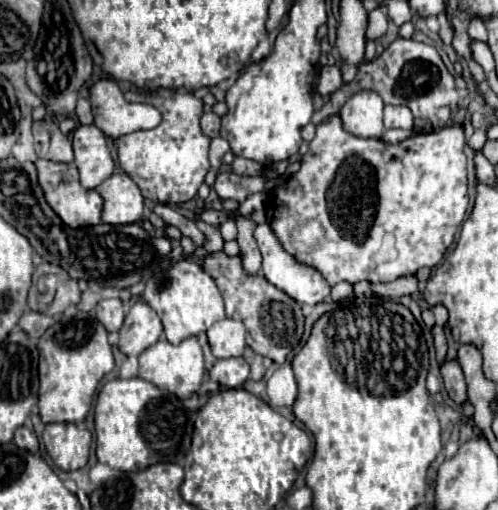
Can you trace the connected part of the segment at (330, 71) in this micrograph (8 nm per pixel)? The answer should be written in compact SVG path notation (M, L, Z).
M337 65L321 67L321 69L319 69L317 83L315 83L317 93L321 93L321 95L325 97L325 95L335 93L341 85L343 85L343 81L341 81L341 71L339 71L339 67L337 67Z

